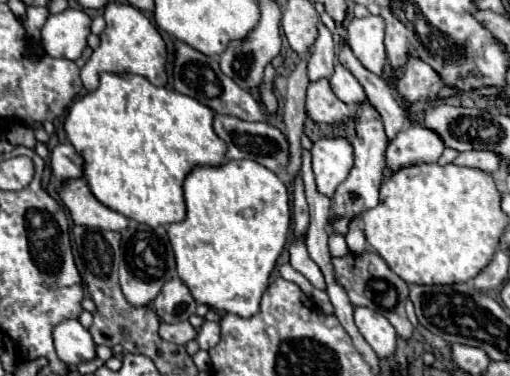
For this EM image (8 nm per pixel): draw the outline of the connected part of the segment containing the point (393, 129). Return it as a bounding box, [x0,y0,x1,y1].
[339,45,407,141]

